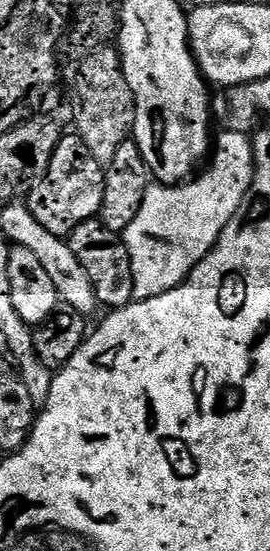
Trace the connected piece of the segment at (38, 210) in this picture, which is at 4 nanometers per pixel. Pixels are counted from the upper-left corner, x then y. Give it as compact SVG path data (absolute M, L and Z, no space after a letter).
M67 133L60 140L48 172L38 181L37 186L29 191L28 205L32 216L40 220L40 225L48 228L57 238L66 238L76 227L85 222L97 219L102 213L104 204L104 184L106 172L103 163L88 152L88 144L79 138L77 133Z

